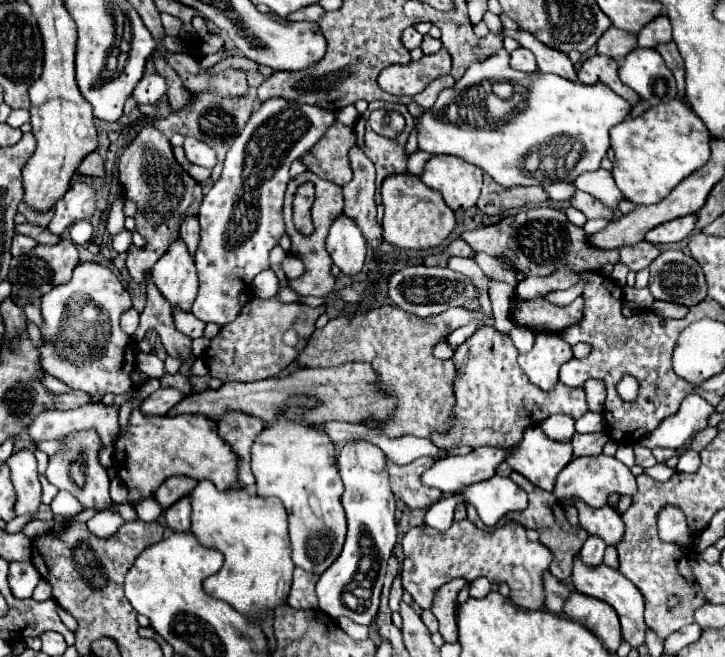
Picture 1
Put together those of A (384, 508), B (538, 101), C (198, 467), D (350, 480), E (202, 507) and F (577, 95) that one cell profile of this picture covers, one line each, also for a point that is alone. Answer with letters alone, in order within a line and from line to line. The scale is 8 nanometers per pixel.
A D
B F
C
E

